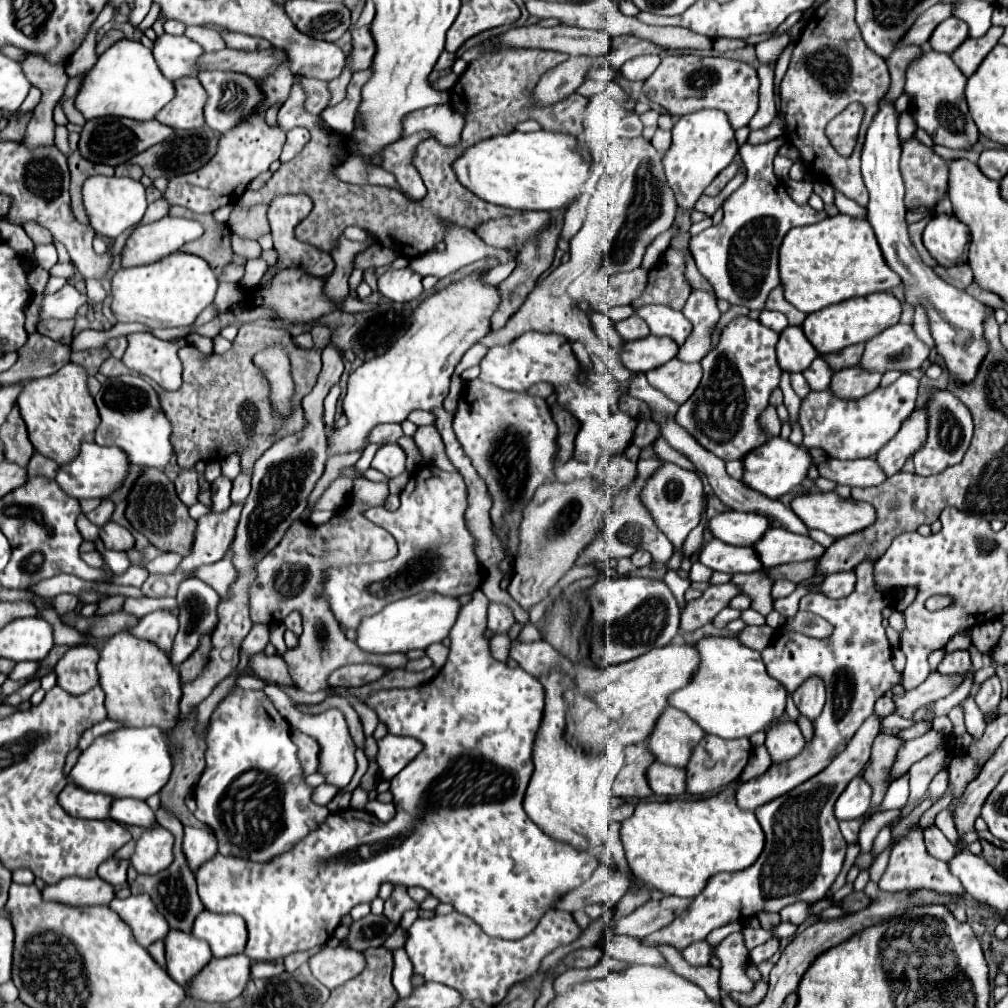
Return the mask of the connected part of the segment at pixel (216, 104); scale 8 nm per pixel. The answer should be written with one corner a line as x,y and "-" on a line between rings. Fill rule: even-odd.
203,71
203,73
199,73
199,81
209,95
209,99
203,107
205,123
219,133
233,129
243,117
247,117
263,101
263,95
257,89
257,81
247,75
239,75
239,73
231,73
231,71

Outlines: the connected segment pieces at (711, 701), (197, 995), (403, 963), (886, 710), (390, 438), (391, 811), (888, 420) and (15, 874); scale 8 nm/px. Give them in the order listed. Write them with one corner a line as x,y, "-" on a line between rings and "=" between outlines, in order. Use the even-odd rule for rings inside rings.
703,637
697,641
699,669
689,685
669,695
669,705
687,713
705,733
739,739
769,729
785,711
787,691
767,675
761,655
733,637
=
233,955
223,959
211,959
209,965
185,987
187,997
197,1001
231,1001
239,997
247,985
251,959
247,955
=
397,949
393,951
395,955
395,969
393,969
393,985
399,993
399,997
407,997
411,995
413,991
413,985
411,985
411,975
413,975
413,967
411,967
411,961
405,953
405,949
=
883,695
883,697
877,699
877,703
875,703
875,715
879,715
879,717
891,715
893,709
895,709
895,707
893,707
893,699
891,699
889,695
=
383,423
375,425
369,433
369,443
395,443
403,435
401,425
395,423
=
369,800
365,806
366,811
371,811
371,814
376,816
381,821
389,821
395,815
396,809
394,803
379,803
378,800
=
903,373
893,385
879,387
873,393
861,399
839,399
829,389
825,391
811,391
799,409
799,425
803,431
803,445
805,447
819,447
831,459
863,459
875,457
879,449
895,437
901,423
913,413
915,399
917,399
919,381
-
819,409
823,409
823,417
819,421
=
27,868
17,869
12,872
12,881
21,884
32,884
34,883
35,876
33,872

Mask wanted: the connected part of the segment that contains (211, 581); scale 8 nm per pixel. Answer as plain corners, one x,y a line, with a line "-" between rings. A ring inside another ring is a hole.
225,557
213,565
197,569
197,573
193,573
193,577
199,577
207,585
211,585
221,598
228,599
233,577
237,577
237,569
233,569
233,563
229,561
229,557

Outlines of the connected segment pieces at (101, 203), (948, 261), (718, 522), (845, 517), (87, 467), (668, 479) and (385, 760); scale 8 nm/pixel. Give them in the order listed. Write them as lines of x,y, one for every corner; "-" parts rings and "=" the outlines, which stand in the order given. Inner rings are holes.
95,175
89,177
83,183
81,189
83,195
83,205
85,205
85,213
89,217
91,227
103,235
103,237
119,237
123,231
135,227
141,223
145,209
147,209
147,201
145,201
145,187
131,179
131,177
105,177
105,175
=
933,215
923,231
923,245
943,267
967,263
969,227
955,215
=
725,511
717,513
707,523
707,529
715,539
729,545
755,545
769,529
769,521
763,515
755,513
=
835,491
795,495
791,501
791,509
809,529
821,529
835,539
857,533
875,521
875,509
869,503
861,503
861,501
853,501
853,499
841,499
=
83,443
77,459
59,467
55,479
61,485
61,489
75,499
91,499
91,497
105,499
123,485
127,473
129,473
129,457
121,449
101,447
97,443
=
663,463
661,469
653,473
653,477
647,481
643,493
641,493
643,505
651,511
657,527
665,533
665,537
673,543
675,549
683,545
689,531
695,529
701,521
703,513
703,483
701,477
693,471
681,469
673,463
=
387,733
383,739
379,739
377,745
379,745
377,763
387,781
393,779
423,749
421,741
417,741
413,737
397,737
391,733

